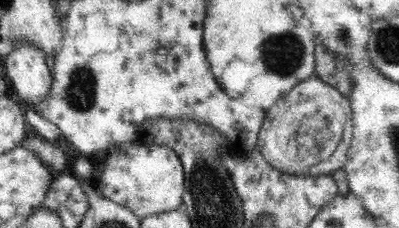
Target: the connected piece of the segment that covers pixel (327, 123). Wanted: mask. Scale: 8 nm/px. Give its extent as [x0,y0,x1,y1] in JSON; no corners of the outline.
[257,76,353,175]

